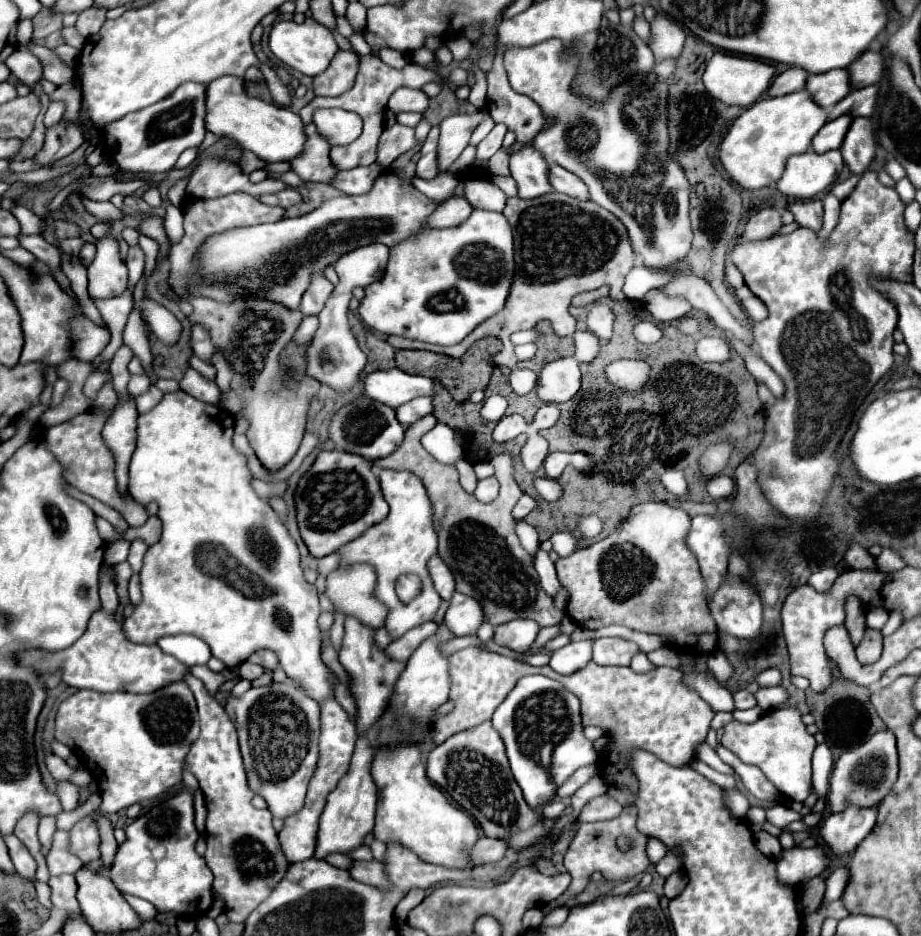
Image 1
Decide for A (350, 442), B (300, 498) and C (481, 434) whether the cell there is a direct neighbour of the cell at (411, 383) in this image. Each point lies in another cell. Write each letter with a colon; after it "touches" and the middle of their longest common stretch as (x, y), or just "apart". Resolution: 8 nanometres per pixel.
A: touches (378, 401)
B: apart
C: touches (432, 388)

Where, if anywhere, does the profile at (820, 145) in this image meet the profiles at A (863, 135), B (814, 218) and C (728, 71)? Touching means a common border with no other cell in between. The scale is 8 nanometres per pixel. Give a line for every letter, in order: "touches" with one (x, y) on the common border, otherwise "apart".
A: touches (845, 133)
B: apart
C: apart

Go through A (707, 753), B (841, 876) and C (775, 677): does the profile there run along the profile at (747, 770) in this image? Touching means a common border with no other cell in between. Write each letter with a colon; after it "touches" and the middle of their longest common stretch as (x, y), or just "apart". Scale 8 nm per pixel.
A: touches (725, 762)
B: apart
C: apart

